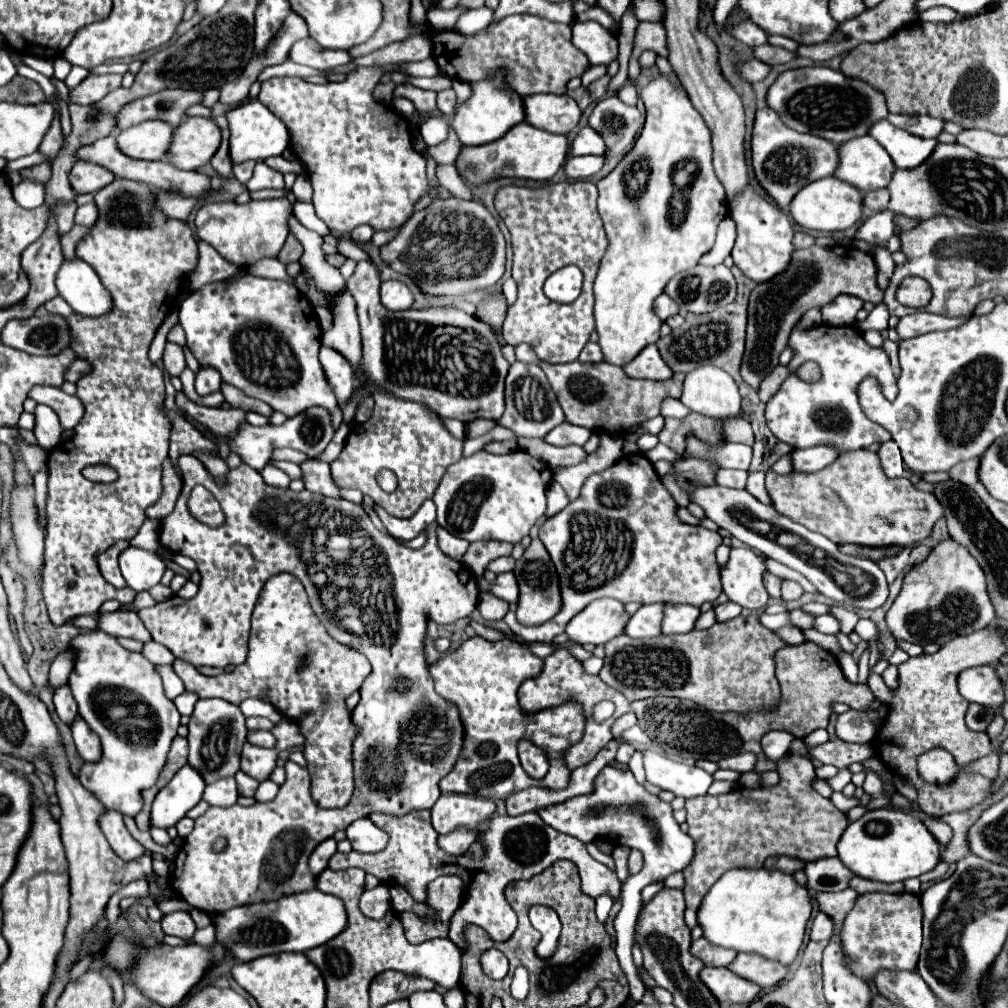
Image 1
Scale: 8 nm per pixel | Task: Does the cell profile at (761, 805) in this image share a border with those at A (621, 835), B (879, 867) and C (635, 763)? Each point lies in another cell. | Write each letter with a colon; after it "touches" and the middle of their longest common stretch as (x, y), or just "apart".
A: touches (693, 850)
B: touches (838, 839)
C: apart

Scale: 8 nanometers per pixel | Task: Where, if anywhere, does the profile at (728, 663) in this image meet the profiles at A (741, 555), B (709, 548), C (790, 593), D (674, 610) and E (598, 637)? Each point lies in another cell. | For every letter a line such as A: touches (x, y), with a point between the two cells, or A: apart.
A: touches (752, 611)
B: apart
C: apart
D: touches (677, 633)
E: touches (613, 638)

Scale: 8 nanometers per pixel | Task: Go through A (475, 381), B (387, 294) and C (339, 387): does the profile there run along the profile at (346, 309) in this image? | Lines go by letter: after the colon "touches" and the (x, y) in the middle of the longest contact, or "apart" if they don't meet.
A: touches (358, 323)
B: apart
C: touches (339, 354)

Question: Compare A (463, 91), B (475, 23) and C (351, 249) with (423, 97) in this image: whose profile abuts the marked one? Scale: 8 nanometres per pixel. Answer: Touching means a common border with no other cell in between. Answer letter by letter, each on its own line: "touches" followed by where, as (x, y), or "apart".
A: apart
B: apart
C: apart

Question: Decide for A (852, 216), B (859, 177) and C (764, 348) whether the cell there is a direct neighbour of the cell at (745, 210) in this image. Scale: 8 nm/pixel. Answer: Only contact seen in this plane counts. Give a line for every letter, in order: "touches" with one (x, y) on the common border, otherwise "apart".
A: touches (791, 219)
B: apart
C: touches (780, 272)

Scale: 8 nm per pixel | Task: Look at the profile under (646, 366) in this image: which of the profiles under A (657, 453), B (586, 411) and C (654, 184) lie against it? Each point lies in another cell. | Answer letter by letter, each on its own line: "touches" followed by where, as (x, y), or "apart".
A: apart
B: touches (644, 378)
C: touches (638, 353)

